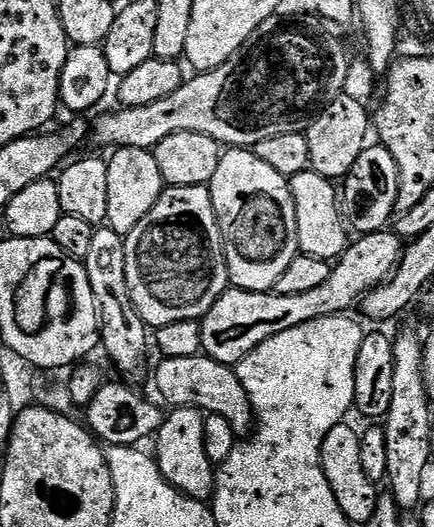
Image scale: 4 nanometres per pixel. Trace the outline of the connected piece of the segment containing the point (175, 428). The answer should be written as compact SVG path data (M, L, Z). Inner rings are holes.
M179 406L170 409L164 415L161 427L155 435L157 450L155 457L159 472L163 472L165 479L189 498L208 499L213 492L215 464L207 456L205 443L205 419L202 411L190 406Z

